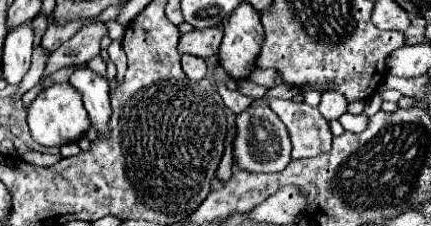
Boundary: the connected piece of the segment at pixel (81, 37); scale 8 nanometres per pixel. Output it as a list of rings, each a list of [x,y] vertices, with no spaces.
[[[89,22],[83,26],[71,40],[63,42],[47,60],[45,64],[45,76],[51,76],[53,72],[61,70],[63,66],[75,66],[75,64],[87,64],[93,56],[99,54],[99,42],[103,34],[107,32],[105,22]]]

